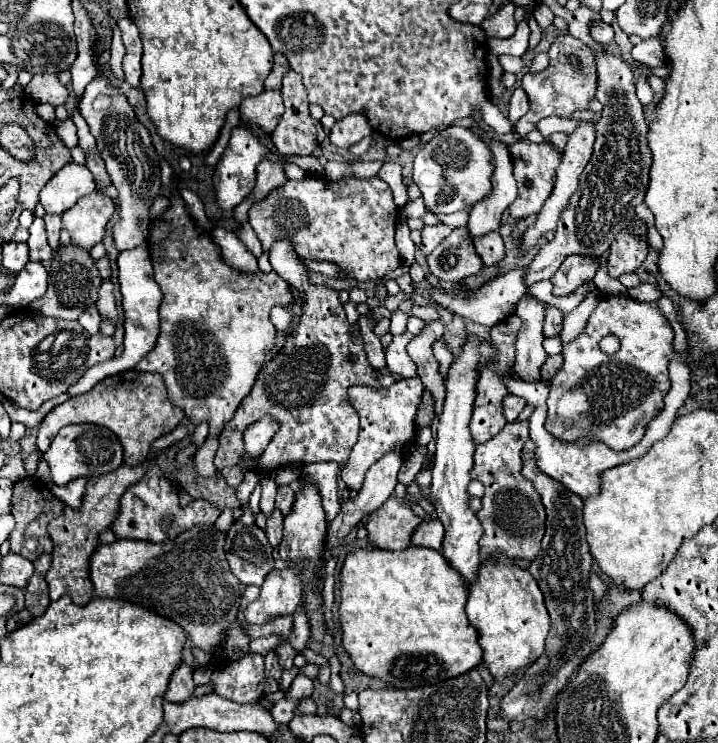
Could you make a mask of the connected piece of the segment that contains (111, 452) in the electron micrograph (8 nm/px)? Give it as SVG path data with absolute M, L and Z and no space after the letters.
M76 424L76 426L62 428L58 436L52 440L48 452L42 454L42 458L50 466L52 482L56 486L66 486L70 480L78 476L84 476L84 478L102 476L122 466L122 446L108 428L94 426L94 424Z

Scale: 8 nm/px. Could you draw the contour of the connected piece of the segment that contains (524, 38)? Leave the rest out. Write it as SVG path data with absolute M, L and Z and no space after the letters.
M526 20L518 22L518 30L512 38L508 40L500 40L500 38L492 38L490 50L494 54L510 54L510 56L522 56L528 48L528 38L530 38L530 26Z

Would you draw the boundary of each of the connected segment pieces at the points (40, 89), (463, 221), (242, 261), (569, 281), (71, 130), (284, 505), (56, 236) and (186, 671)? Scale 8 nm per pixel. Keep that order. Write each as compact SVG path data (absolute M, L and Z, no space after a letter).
M34 76L32 82L24 88L26 94L38 104L60 106L68 98L68 90L56 76Z
M468 210L466 212L456 212L456 214L440 214L440 212L432 212L442 224L448 224L450 228L460 228L468 224Z
M216 228L212 232L212 236L214 236L214 242L222 248L222 258L226 260L228 266L232 266L240 272L256 272L258 270L256 256L246 250L246 246L236 238L236 234L232 234L224 228Z
M568 256L556 274L550 278L552 280L552 294L554 296L566 296L574 292L584 280L592 280L598 270L598 260L590 256Z
M70 118L66 120L56 120L56 132L58 136L62 138L62 142L68 146L68 148L74 148L78 144L78 136L76 136L76 126Z
M278 486L276 492L276 508L286 516L294 504L294 492L290 486Z
M46 214L46 216L44 216L44 222L46 222L46 232L48 232L48 244L56 250L56 248L60 246L62 220L60 220L60 216L50 216L50 214Z
M182 664L174 672L174 676L170 680L170 686L168 686L168 692L166 692L166 700L172 702L172 704L182 704L182 702L186 702L192 696L194 688L196 688L196 684L192 680L192 668Z

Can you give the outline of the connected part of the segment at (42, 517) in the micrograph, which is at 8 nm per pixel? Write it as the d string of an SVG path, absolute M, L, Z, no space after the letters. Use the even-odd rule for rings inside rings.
M24 478L14 484L14 494L12 494L12 516L16 520L16 528L12 530L8 542L10 542L10 552L24 556L26 560L36 560L44 552L52 552L52 540L46 534L46 526L50 520L62 512L62 502L56 500L40 482L34 482L32 478ZM30 490L34 490L36 496L30 496Z

